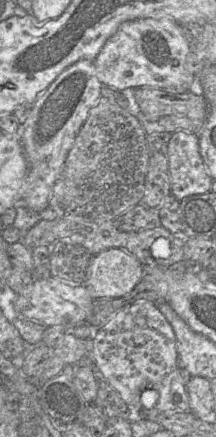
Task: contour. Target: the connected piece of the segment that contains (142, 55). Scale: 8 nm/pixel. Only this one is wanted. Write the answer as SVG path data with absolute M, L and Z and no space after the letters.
M170 19L124 22L104 44L94 64L102 85L118 92L135 88L188 92L198 71L197 57L191 52L178 23Z

